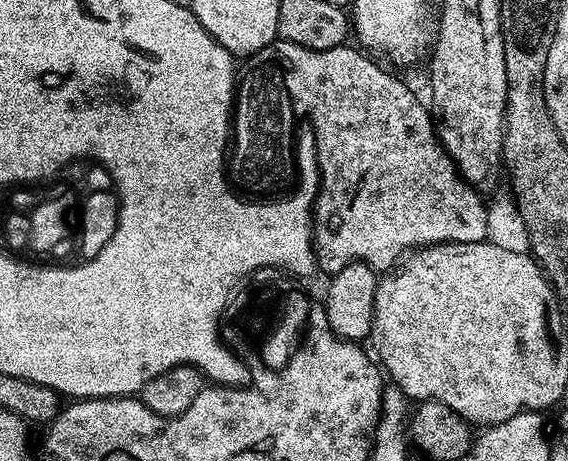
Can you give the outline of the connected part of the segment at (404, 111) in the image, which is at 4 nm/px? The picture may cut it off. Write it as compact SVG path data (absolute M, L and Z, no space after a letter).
M281 40L275 46L275 57L285 72L285 93L294 111L298 115L306 114L309 117L309 126L313 129L314 140L317 141L315 168L321 173L321 183L317 185L317 201L313 203L313 253L317 255L318 271L322 275L325 273L325 276L332 276L349 262L365 262L372 270L385 272L402 257L401 250L412 252L422 246L436 246L438 242L486 241L488 228L486 203L483 200L481 202L480 196L477 195L480 193L458 174L457 165L449 159L449 153L441 146L441 139L437 137L435 119L430 107L426 103L424 106L413 95L412 88L403 79L388 74L388 72L393 72L386 69L380 61L374 60L368 53L358 49L356 45L353 45L354 47L349 45L342 44L326 50L312 50L303 48L303 44L291 44Z

